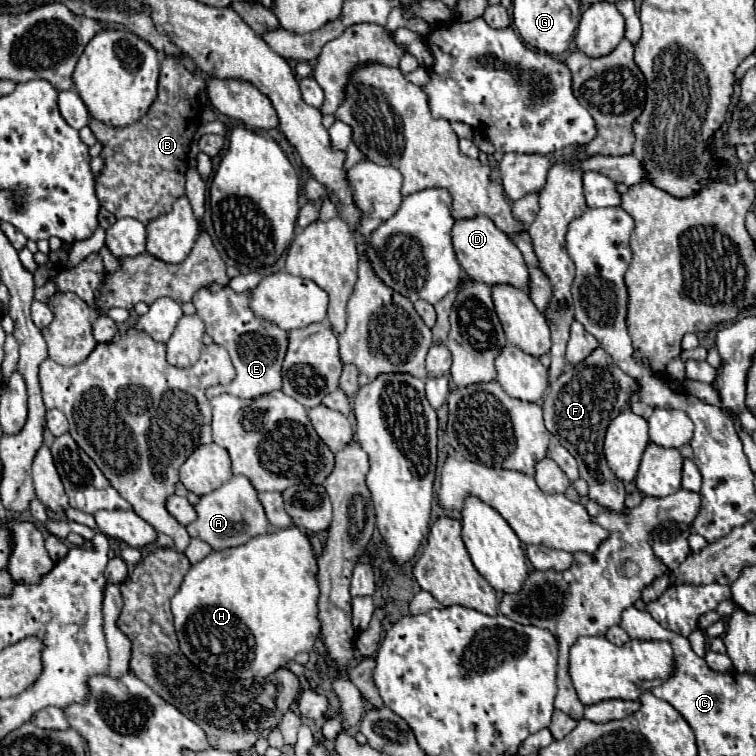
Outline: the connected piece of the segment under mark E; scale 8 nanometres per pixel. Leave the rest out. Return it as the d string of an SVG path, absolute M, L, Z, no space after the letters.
M228 286L220 290L202 288L194 296L196 314L206 322L206 332L214 340L214 344L224 346L234 362L236 378L226 386L212 386L206 390L208 398L214 398L218 394L232 394L238 398L258 398L262 394L270 394L274 390L282 388L282 360L288 346L288 336L282 328L274 326L272 322L266 322L262 318L256 318L248 306L248 292L236 294Z

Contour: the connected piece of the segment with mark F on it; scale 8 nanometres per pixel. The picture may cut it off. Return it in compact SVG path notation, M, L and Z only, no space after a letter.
M600 346L578 366L568 368L552 386L544 400L544 420L546 428L560 440L570 454L578 460L580 466L580 478L588 482L588 496L590 500L620 512L624 510L624 498L626 490L624 484L616 478L616 474L610 470L606 458L604 458L604 434L612 418L618 416L624 404L628 404L630 396L638 392L638 380L624 374L618 364L602 350Z

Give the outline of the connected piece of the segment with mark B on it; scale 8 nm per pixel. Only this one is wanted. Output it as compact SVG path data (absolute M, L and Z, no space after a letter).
M166 56L160 66L158 96L142 120L126 128L110 128L98 120L88 124L102 144L100 158L104 160L104 170L96 178L96 194L102 208L116 218L136 218L142 224L172 210L174 200L184 194L186 158L200 126L202 104L198 94L202 90L204 80L200 76L188 72L178 58Z

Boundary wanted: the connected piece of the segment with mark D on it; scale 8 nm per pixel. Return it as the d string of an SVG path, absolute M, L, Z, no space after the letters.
M474 216L458 220L452 228L452 244L460 266L472 280L486 282L488 286L512 284L518 288L528 288L528 270L522 252L502 230L494 226L494 222L490 222L490 218Z

